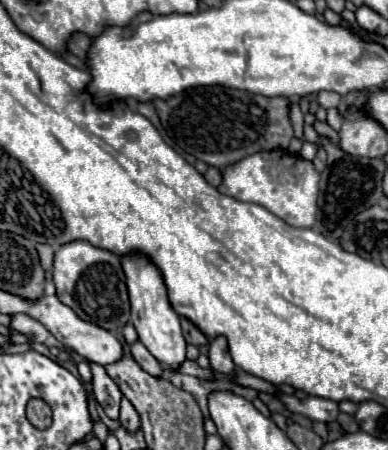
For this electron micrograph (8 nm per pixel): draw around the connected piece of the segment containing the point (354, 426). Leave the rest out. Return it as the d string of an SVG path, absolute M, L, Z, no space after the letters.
M340 412L337 417L337 422L346 433L353 433L359 430L359 426L355 419L348 414Z

